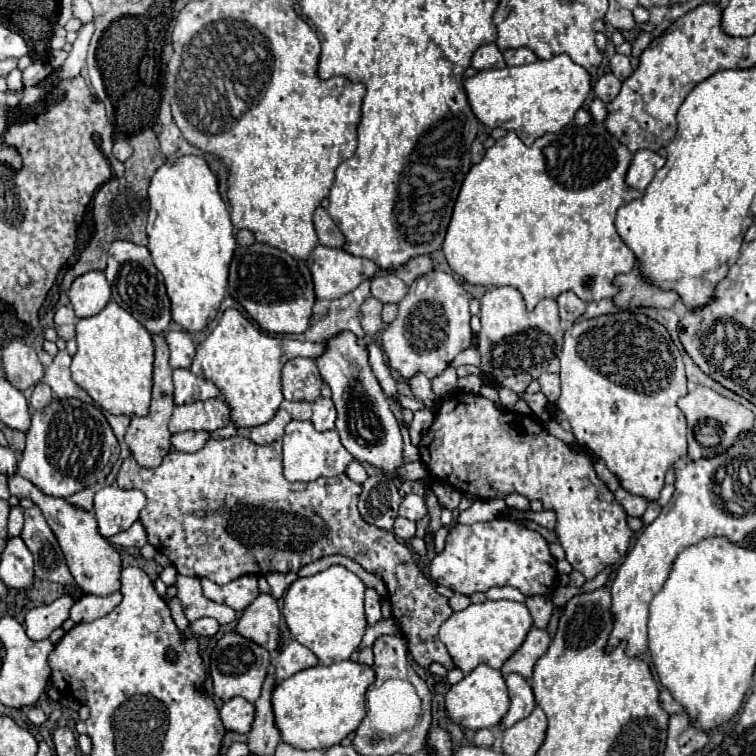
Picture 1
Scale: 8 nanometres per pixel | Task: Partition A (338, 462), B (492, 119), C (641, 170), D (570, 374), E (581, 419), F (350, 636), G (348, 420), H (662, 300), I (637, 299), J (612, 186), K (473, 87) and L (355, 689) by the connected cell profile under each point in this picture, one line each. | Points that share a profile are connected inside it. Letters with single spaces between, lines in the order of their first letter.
A
B K
C
D E
F
G
H I
J
L

